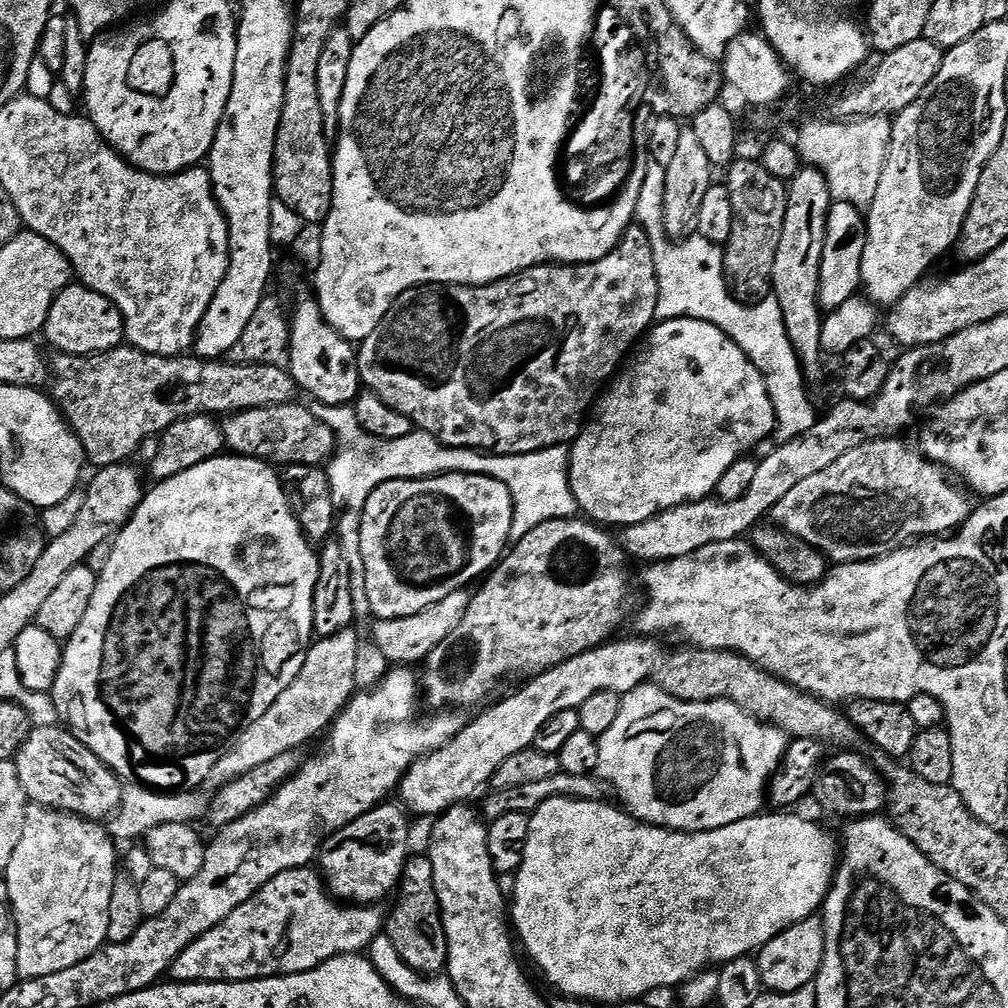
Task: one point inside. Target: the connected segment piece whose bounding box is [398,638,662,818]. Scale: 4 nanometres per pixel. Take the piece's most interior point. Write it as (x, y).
(450, 775)

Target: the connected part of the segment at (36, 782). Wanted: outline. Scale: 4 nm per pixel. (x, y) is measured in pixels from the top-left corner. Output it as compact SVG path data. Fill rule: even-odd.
M60 726L41 727L33 731L29 739L21 746L20 751L16 753L14 757L16 773L20 775L24 793L33 805L41 808L71 812L74 816L82 816L93 822L107 821L120 807L125 785L111 768L98 760L93 752L89 752L76 735L68 730L63 732L61 728Z

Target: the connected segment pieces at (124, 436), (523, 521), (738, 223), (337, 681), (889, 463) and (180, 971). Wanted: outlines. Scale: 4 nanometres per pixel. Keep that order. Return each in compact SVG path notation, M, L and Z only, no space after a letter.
M121 346L119 348L111 348L109 352L102 352L99 356L66 356L57 355L54 360L54 372L60 375L60 381L56 384L55 403L58 405L63 417L68 422L68 427L75 432L77 438L80 439L80 445L84 447L84 454L89 465L96 464L97 469L105 468L111 464L123 464L131 461L132 455L147 442L148 439L159 437L168 429L171 424L184 420L187 416L199 416L201 414L231 414L234 412L245 412L246 410L254 410L262 406L282 406L283 404L291 404L297 399L298 389L296 380L292 377L291 371L287 367L279 364L233 364L225 362L223 359L206 360L195 354L181 354L178 356L155 356L154 354L146 354L139 352L137 348L131 346Z
M414 430L410 435L402 438L381 440L373 437L363 437L358 444L341 447L336 455L329 461L326 472L326 483L331 498L337 509L355 510L363 509L370 494L380 485L394 480L422 480L425 476L444 476L448 472L465 472L466 474L478 474L479 476L492 476L501 480L510 490L512 495L512 522L509 541L516 543L536 526L542 526L542 522L551 520L570 520L577 515L576 499L570 486L568 469L570 467L570 452L567 447L543 448L540 452L528 452L522 456L497 456L483 450L474 448L449 448L440 443L434 436L427 435L419 430Z
M737 158L732 161L727 172L732 214L728 242L722 248L724 274L732 295L741 302L752 302L767 297L772 291L774 258L782 238L788 190L785 181L774 178L774 174L767 172L763 163L757 161L755 164L752 160Z
M344 629L340 631L336 635L332 636L325 636L321 637L320 639L317 639L315 642L316 644L307 652L304 662L296 676L291 679L291 682L289 686L278 696L277 700L275 700L274 704L266 710L266 713L262 715L262 717L258 718L257 722L254 722L250 728L246 729L244 732L239 733L239 736L237 737L237 740L235 741L235 744L229 749L228 753L223 755L222 758L218 760L218 762L215 764L214 767L211 768L211 772L208 775L207 779L207 785L212 786L214 790L219 789L223 787L225 784L227 784L230 780L233 780L236 777L240 777L244 773L249 773L250 770L254 770L257 766L262 766L265 762L270 762L273 758L278 758L279 754L284 754L292 751L297 751L298 749L302 748L302 745L304 745L306 742L310 741L314 736L318 735L321 731L321 734L326 730L329 729L333 722L335 721L336 717L339 716L345 705L348 704L348 701L352 699L355 690L356 690L356 683L355 683L355 677L356 677L356 668L357 668L357 654L360 649L360 642L358 642L358 636L355 633L355 629Z
M881 438L850 450L850 454L842 454L834 466L794 486L794 490L772 508L771 523L817 548L836 564L877 560L879 556L887 556L915 541L940 538L959 530L974 511L974 504L968 501L969 493L959 483L953 482L939 464L933 464L919 451L911 452L902 441L900 438Z
M311 867L286 870L270 878L270 882L266 882L254 898L242 902L234 914L190 942L190 946L186 946L172 964L170 976L173 981L186 984L223 984L233 980L265 980L271 976L309 972L335 956L360 954L368 950L364 948L370 947L386 928L385 913L380 913L378 909L376 906L353 906L333 898L321 873Z

